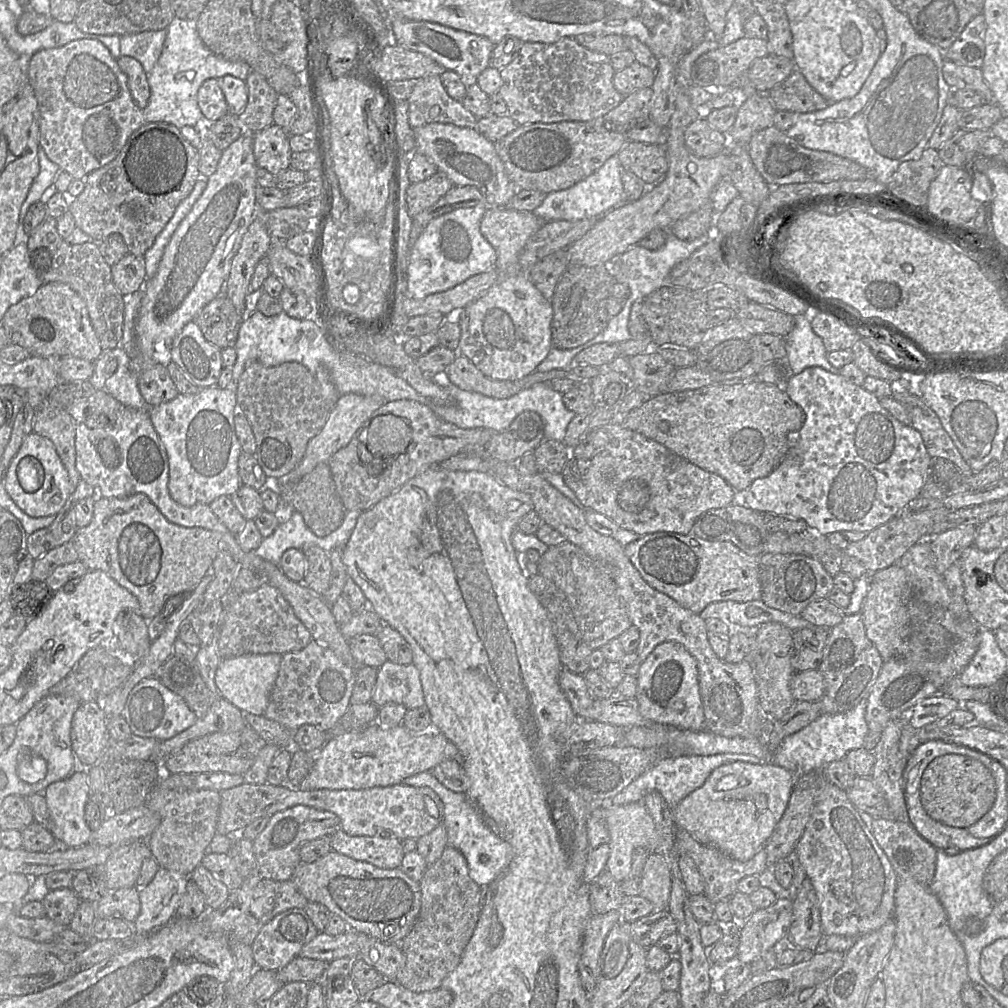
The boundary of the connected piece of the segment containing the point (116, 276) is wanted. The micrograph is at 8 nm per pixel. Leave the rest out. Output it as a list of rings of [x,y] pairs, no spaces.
[[[131,253],[111,266],[111,271],[115,287],[123,296],[141,291],[146,281],[143,257]]]

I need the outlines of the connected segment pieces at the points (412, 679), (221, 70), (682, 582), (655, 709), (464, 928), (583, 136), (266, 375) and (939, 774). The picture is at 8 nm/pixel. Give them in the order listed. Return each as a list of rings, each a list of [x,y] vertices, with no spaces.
[[[387,660],[378,668],[371,702],[378,708],[387,704],[400,704],[408,710],[424,707],[420,673],[415,665],[398,665]]]
[[[175,17],[166,32],[159,59],[147,75],[150,97],[143,109],[145,123],[167,122],[179,129],[183,126],[194,126],[203,115],[197,101],[198,90],[203,82],[226,75],[245,81],[251,69],[244,62],[226,60],[208,50],[198,35],[196,20]]]
[[[655,532],[630,542],[624,546],[624,552],[649,586],[696,614],[700,614],[713,602],[761,600],[759,557],[748,555],[731,542],[708,541],[692,533],[681,535],[673,532]]]
[[[675,642],[657,645],[641,663],[636,677],[635,699],[644,719],[685,730],[704,730],[697,664],[694,657],[682,645]]]
[[[448,845],[440,858],[428,867],[419,884],[420,913],[411,931],[399,944],[405,955],[405,965],[395,978],[395,982],[417,993],[439,988],[442,980],[457,967],[482,907],[481,888],[468,875],[465,857]]]
[[[642,88],[624,96],[622,102],[603,116],[589,121],[560,121],[519,125],[514,131],[495,141],[495,149],[509,179],[518,189],[549,193],[567,189],[599,169],[628,142],[627,132],[638,122],[649,118],[651,88]]]
[[[248,361],[234,389],[237,412],[246,417],[255,437],[254,455],[259,465],[271,482],[283,482],[303,459],[309,440],[322,430],[330,414],[315,377],[298,362],[266,367]]]
[[[946,754],[936,757],[925,769],[920,783],[920,799],[924,810],[934,820],[952,827],[968,828],[992,808],[996,800],[996,783],[979,760]]]

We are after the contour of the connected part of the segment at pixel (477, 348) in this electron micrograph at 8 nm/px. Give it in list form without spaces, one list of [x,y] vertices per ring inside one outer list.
[[[488,206],[480,222],[481,234],[493,246],[497,259],[494,268],[498,279],[487,291],[464,309],[456,312],[461,336],[458,355],[467,357],[486,377],[493,380],[517,381],[536,371],[552,348],[551,321],[553,308],[528,277],[528,270],[522,269],[518,256],[528,239],[545,221],[531,211],[520,211],[509,207]]]

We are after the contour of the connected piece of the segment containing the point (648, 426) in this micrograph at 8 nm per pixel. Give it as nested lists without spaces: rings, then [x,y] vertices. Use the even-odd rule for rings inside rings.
[[[732,379],[726,382],[714,383],[708,386],[703,386],[691,390],[684,390],[678,392],[662,392],[655,396],[649,397],[641,406],[631,410],[626,415],[620,416],[616,419],[616,422],[619,423],[622,427],[641,433],[644,436],[664,445],[675,454],[701,467],[702,469],[719,475],[738,494],[745,492],[756,479],[768,476],[780,464],[788,451],[788,434],[790,432],[800,430],[804,421],[804,411],[789,397],[781,384],[770,384],[759,380],[745,379]],[[661,422],[669,423],[669,433],[665,434],[660,430]]]

